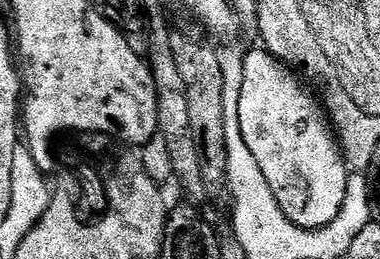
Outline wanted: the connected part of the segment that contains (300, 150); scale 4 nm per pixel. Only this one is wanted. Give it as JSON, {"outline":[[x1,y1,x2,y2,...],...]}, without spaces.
{"outline":[[251,48,244,59,240,131,259,161,275,199,299,228,325,230,337,222,347,190,348,166,318,101,269,49]]}

